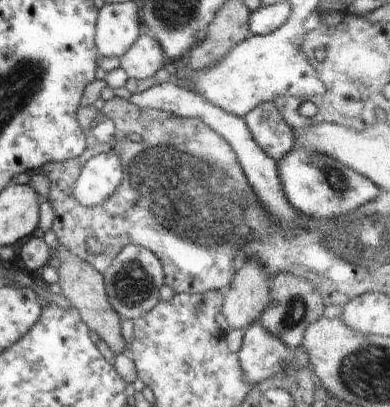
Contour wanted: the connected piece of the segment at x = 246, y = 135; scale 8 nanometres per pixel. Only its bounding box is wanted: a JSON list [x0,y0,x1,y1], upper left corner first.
[129,80,298,224]

